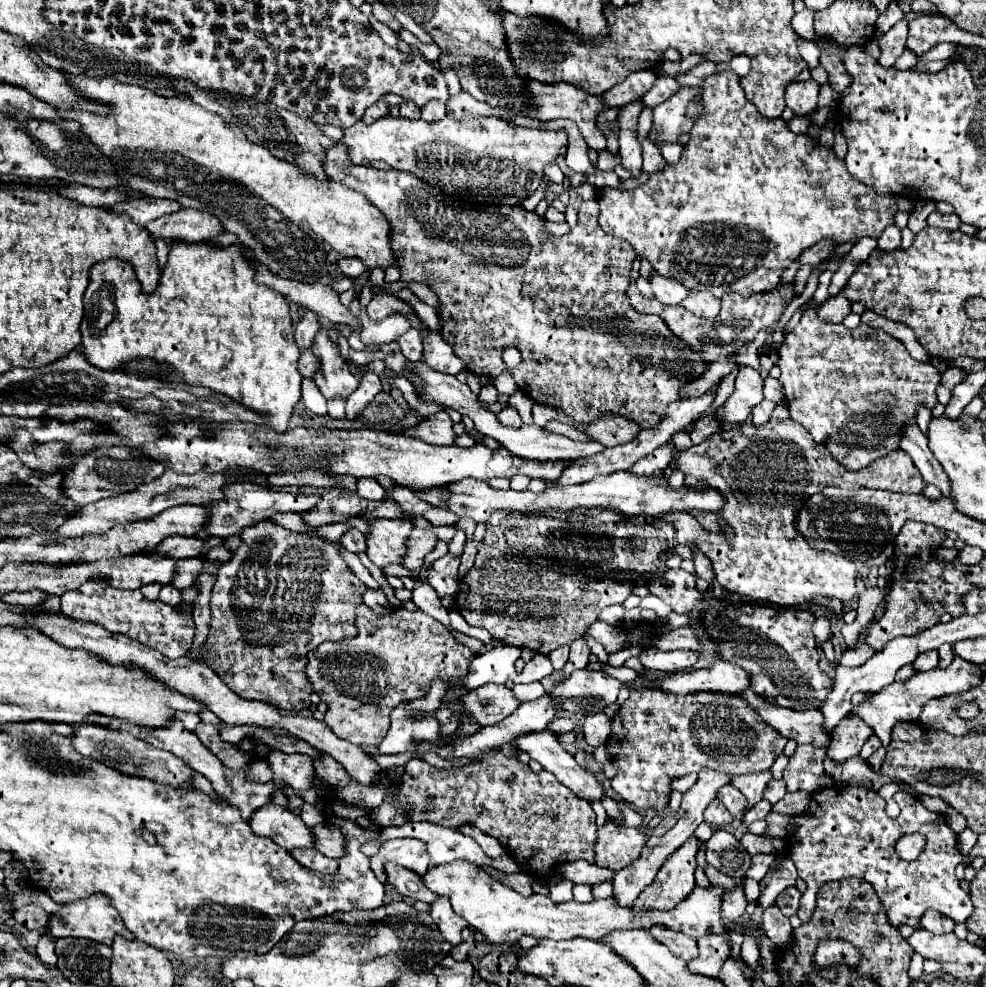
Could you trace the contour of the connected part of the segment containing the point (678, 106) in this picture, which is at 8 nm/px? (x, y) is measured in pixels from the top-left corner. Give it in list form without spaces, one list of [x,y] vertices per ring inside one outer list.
[[[682,86],[670,100],[654,108],[654,124],[648,132],[648,138],[658,146],[662,142],[676,142],[680,134],[692,130],[694,120],[686,118],[686,106],[690,100],[698,98],[700,88]]]

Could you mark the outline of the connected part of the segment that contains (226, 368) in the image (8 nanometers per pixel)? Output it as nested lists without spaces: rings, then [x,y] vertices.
[[[174,242],[170,246],[170,258],[168,258],[164,274],[160,278],[160,286],[150,296],[146,296],[140,290],[140,282],[138,282],[138,278],[134,274],[134,268],[128,262],[116,260],[116,258],[98,262],[90,272],[90,284],[88,284],[88,290],[84,294],[84,320],[80,324],[80,332],[82,332],[82,354],[96,368],[106,370],[106,372],[126,372],[128,364],[134,362],[134,360],[140,360],[140,358],[154,360],[160,366],[160,370],[158,370],[160,380],[172,382],[172,384],[178,382],[178,384],[188,384],[188,386],[204,386],[204,388],[210,388],[216,394],[224,394],[224,396],[232,398],[234,402],[246,406],[248,410],[260,414],[264,418],[264,424],[268,428],[272,428],[274,432],[286,432],[288,430],[288,420],[290,420],[290,416],[294,412],[294,406],[300,400],[302,376],[296,370],[300,348],[294,342],[294,328],[292,328],[292,320],[290,320],[288,300],[282,298],[282,294],[274,292],[272,288],[266,288],[266,286],[254,282],[254,268],[250,266],[250,260],[246,260],[242,256],[240,248],[220,248],[220,250],[216,250],[216,248],[210,248],[206,244]]]

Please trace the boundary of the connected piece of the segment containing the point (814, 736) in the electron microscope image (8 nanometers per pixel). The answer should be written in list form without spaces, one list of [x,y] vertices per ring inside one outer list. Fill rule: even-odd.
[[[750,690],[744,692],[742,698],[750,702],[750,706],[764,718],[764,722],[796,744],[814,744],[814,748],[829,747],[832,733],[823,728],[824,717],[820,710],[796,712],[790,708],[778,708]]]

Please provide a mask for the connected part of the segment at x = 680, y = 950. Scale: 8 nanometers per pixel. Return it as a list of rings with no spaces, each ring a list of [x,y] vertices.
[[[654,926],[650,930],[650,934],[662,942],[664,946],[668,946],[676,956],[684,958],[686,962],[688,960],[694,960],[694,956],[698,956],[698,946],[696,946],[696,940],[682,934],[682,932],[674,932],[674,930],[668,930],[664,926]]]

